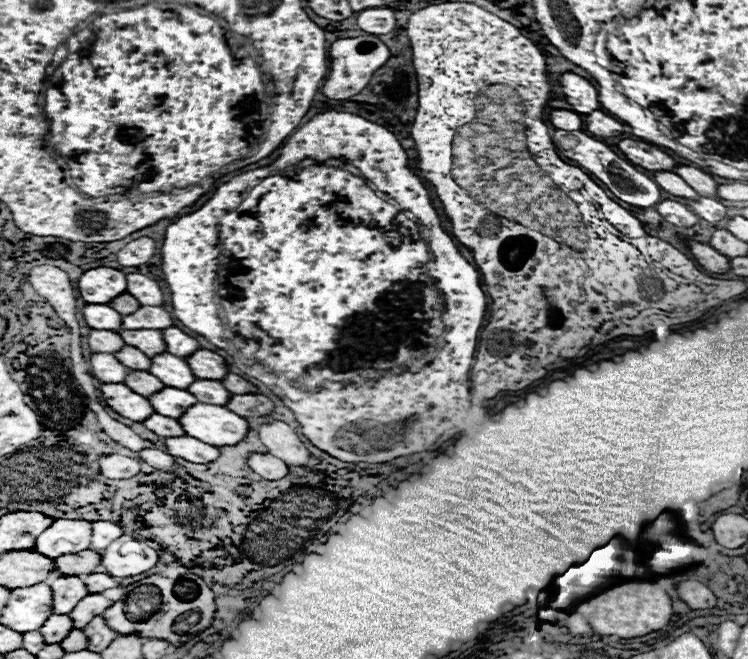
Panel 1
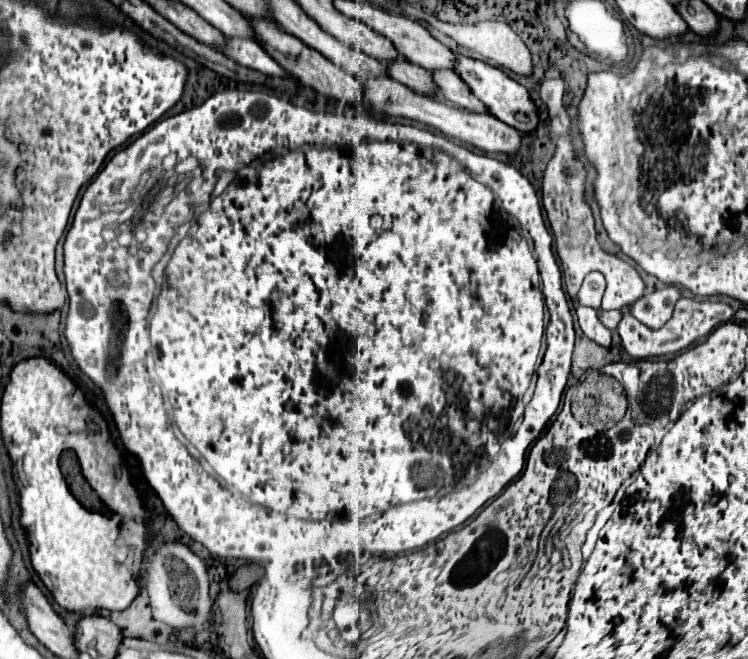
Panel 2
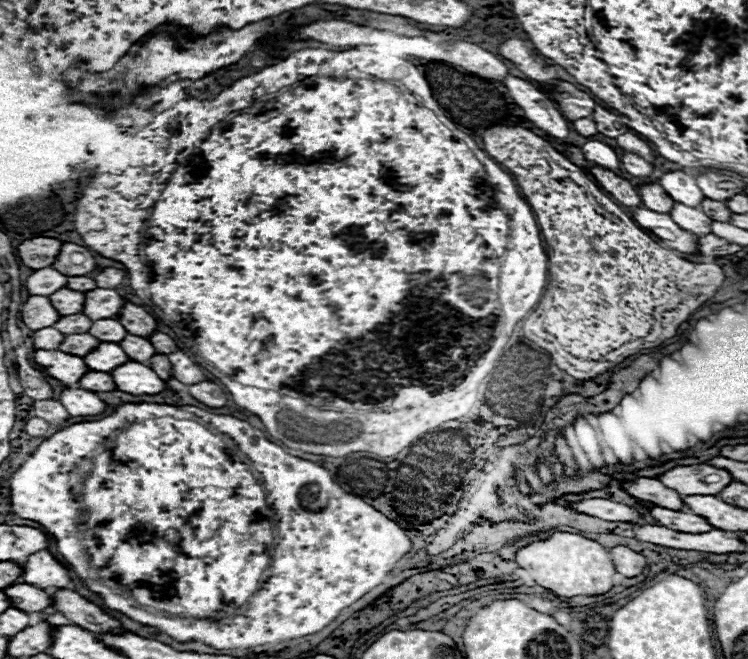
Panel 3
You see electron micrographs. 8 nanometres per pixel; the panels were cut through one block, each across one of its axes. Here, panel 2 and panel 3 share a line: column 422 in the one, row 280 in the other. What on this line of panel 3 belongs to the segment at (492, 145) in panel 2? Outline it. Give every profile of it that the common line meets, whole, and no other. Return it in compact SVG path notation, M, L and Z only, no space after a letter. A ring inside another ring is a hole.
M106 268L106 270L102 270L94 280L96 280L96 286L98 286L98 288L116 288L116 286L124 280L124 270Z

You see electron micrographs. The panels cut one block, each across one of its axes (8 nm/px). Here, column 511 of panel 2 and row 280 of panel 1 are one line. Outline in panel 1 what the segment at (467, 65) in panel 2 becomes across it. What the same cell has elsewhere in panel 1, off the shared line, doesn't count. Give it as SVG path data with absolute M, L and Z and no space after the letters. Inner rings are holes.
M106 266L90 268L78 278L78 290L84 302L108 304L112 298L126 292L126 276L124 272Z

